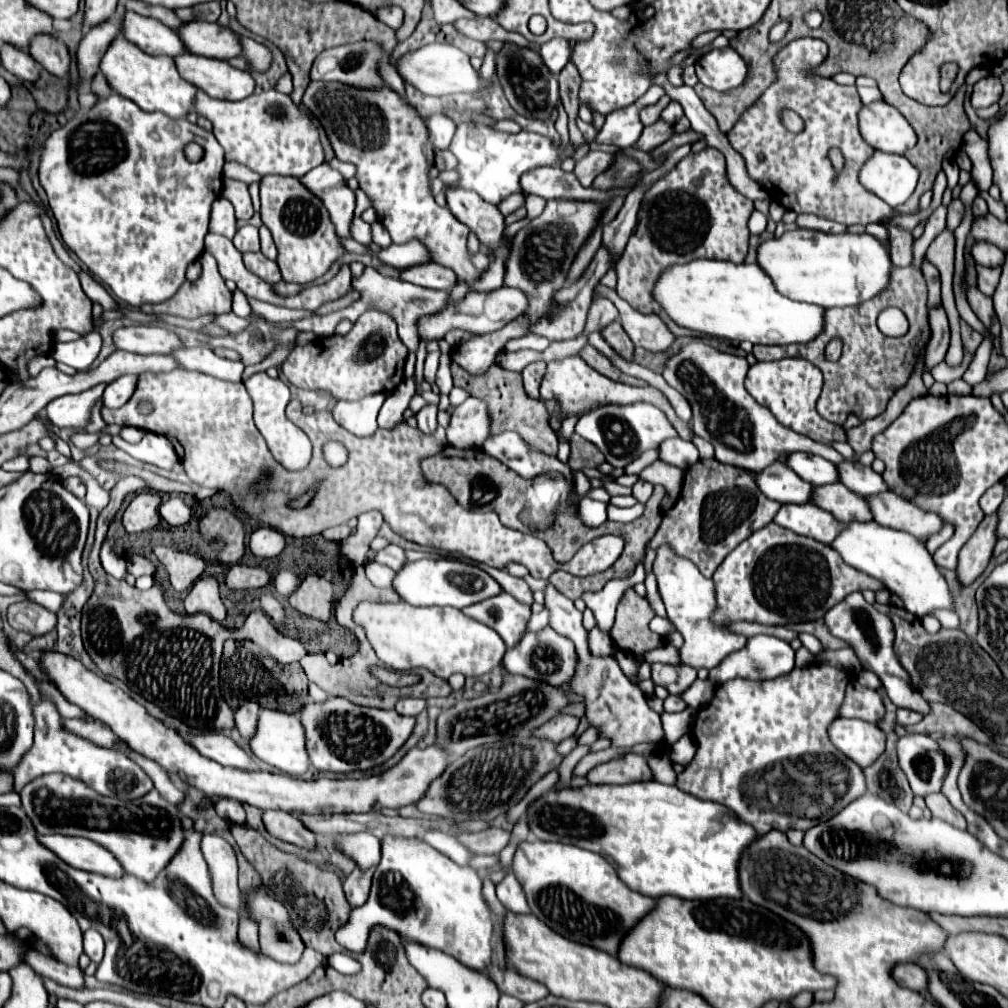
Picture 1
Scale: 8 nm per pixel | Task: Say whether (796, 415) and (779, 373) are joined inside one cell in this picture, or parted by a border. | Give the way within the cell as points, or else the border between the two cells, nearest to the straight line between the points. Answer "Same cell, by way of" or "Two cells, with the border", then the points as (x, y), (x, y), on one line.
Same cell, by way of (800, 415), (799, 384)

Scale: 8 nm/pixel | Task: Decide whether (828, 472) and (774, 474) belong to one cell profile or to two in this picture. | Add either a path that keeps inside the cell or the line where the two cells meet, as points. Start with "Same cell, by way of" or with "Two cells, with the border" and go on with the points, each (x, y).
Two cells, with the border (784, 464), (791, 471), (797, 473), (797, 475), (799, 475), (801, 479), (804, 479), (807, 483), (811, 483), (811, 485), (814, 486)

